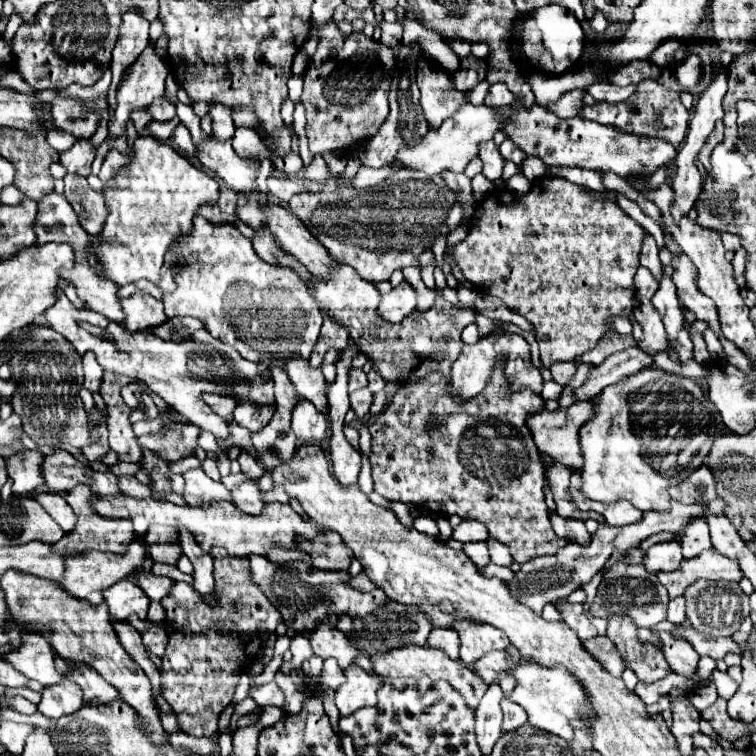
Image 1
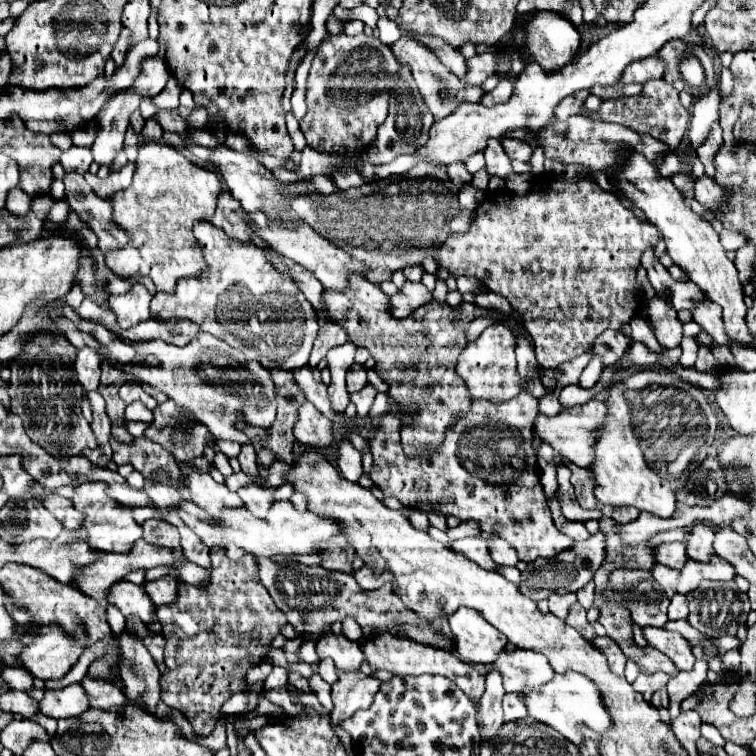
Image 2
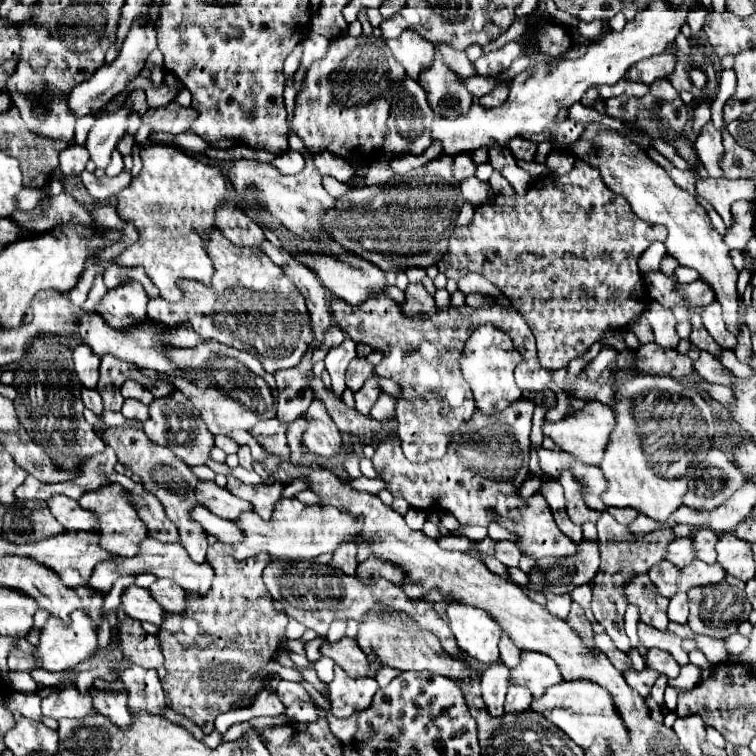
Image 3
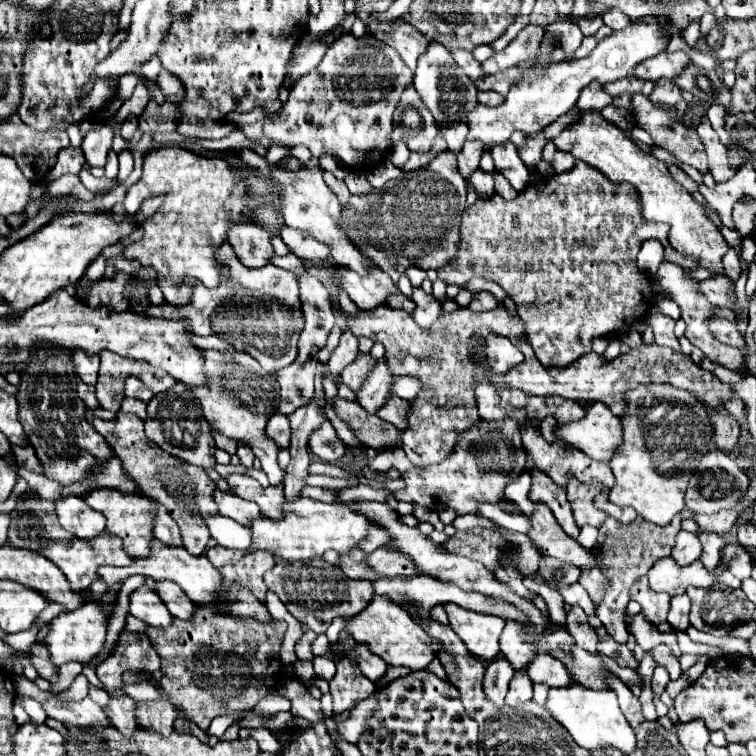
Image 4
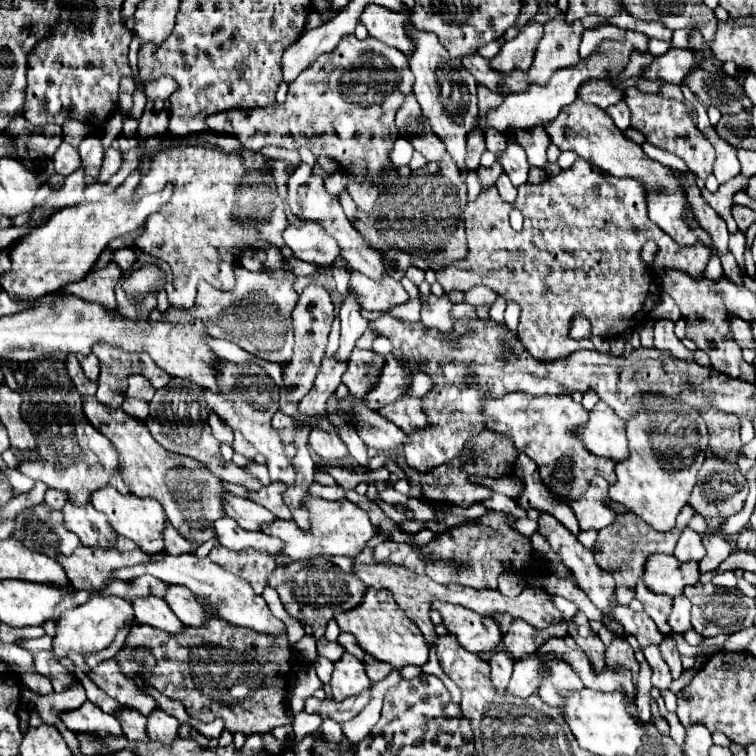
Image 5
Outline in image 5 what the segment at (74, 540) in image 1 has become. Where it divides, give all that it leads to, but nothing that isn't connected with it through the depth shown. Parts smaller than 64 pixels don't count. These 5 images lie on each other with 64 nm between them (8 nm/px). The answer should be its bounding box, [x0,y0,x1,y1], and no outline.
[92,486,166,554]

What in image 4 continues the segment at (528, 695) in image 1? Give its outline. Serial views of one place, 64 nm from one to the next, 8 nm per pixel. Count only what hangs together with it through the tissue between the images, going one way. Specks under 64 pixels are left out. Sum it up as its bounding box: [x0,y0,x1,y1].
[546,682,636,754]

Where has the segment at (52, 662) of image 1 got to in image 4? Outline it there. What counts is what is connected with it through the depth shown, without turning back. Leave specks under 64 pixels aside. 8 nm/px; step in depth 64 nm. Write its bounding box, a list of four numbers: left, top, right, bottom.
[46,602,118,666]

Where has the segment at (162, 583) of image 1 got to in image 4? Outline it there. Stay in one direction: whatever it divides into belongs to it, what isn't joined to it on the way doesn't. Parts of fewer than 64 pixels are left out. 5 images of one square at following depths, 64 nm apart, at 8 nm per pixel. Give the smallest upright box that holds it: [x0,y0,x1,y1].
[156,582,196,620]

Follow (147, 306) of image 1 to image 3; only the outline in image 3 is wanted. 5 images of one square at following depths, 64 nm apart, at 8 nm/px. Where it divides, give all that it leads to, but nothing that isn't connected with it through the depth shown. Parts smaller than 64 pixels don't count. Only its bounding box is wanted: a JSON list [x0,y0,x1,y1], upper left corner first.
[96,284,146,324]

